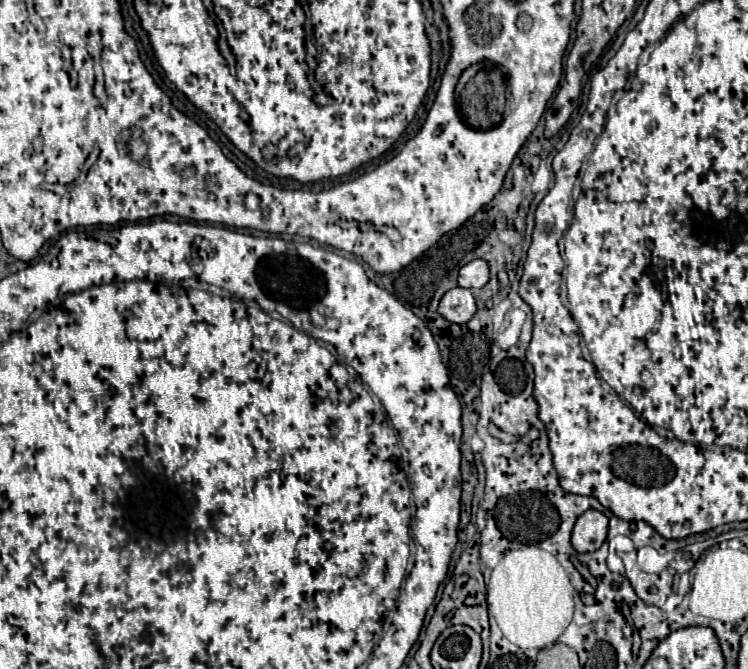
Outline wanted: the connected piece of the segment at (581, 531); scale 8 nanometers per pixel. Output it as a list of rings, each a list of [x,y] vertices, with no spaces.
[[[598,510],[584,512],[572,530],[572,546],[576,552],[594,552],[602,546],[608,532],[608,518]]]

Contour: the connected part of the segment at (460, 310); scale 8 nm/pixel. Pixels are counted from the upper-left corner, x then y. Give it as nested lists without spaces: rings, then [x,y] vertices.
[[[456,286],[442,296],[438,312],[454,324],[466,324],[476,314],[476,300],[470,290]]]

